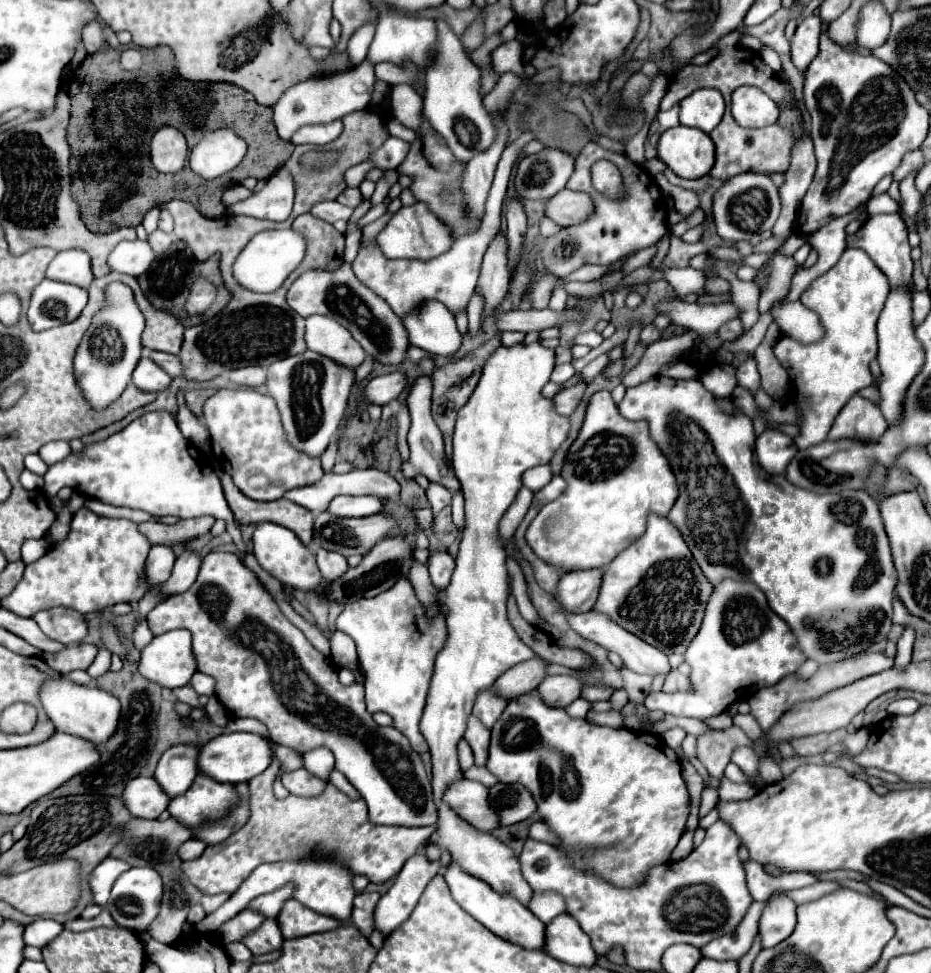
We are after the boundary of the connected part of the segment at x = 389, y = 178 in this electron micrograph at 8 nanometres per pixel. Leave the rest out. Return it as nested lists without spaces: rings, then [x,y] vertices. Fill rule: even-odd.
[[[396,170],[385,172],[384,176],[376,183],[376,189],[370,199],[372,206],[382,203],[386,199],[390,188],[397,182],[398,177],[399,174]]]

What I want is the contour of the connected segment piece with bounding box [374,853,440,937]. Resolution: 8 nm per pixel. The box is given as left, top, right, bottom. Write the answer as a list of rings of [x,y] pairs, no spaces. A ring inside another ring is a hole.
[[[424,853],[420,855],[414,855],[412,859],[408,859],[408,863],[402,867],[402,871],[398,873],[398,881],[394,881],[394,885],[388,889],[388,893],[384,897],[380,897],[376,909],[374,909],[374,931],[380,931],[384,937],[390,935],[400,923],[404,923],[412,909],[416,907],[424,887],[428,885],[428,881],[440,871],[440,861],[436,863],[430,863],[428,857]]]

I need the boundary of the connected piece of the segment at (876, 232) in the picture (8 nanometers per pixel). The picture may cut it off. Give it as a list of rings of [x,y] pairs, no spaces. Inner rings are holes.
[[[884,213],[884,215],[874,215],[870,217],[854,235],[848,239],[848,247],[852,249],[862,249],[866,251],[872,261],[888,275],[890,285],[902,285],[902,283],[912,283],[912,257],[910,257],[910,245],[908,245],[908,227],[902,221],[900,213]]]

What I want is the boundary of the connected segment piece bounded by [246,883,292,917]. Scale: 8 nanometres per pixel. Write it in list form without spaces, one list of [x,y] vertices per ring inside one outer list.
[[[292,883],[288,887],[282,887],[278,889],[276,893],[268,893],[268,895],[260,895],[256,899],[252,899],[246,909],[248,911],[254,911],[254,913],[260,913],[262,917],[276,917],[282,903],[292,899]]]

